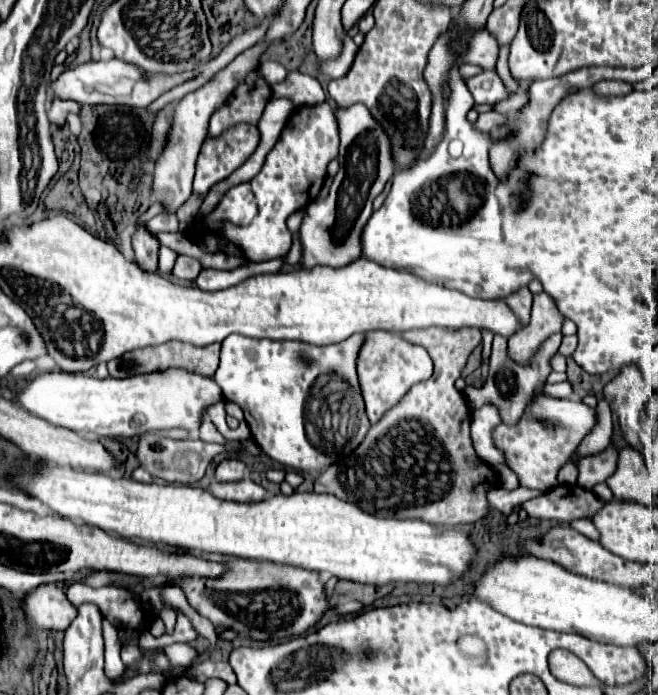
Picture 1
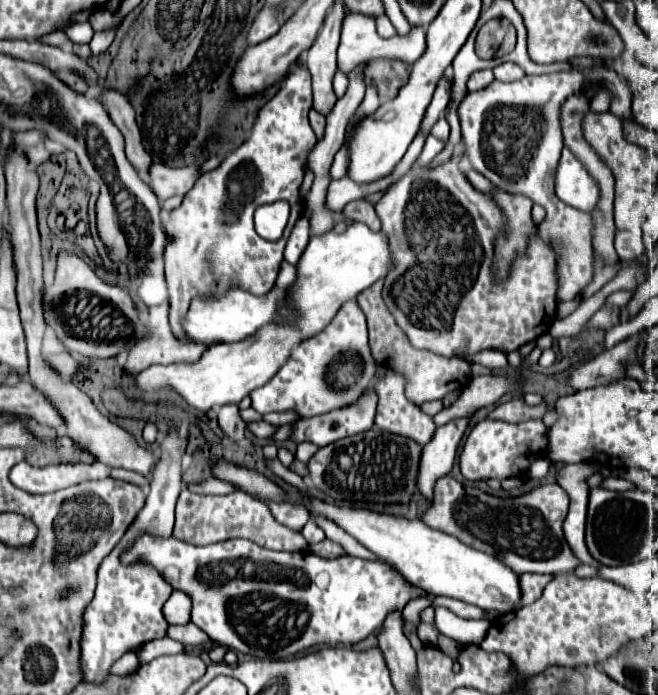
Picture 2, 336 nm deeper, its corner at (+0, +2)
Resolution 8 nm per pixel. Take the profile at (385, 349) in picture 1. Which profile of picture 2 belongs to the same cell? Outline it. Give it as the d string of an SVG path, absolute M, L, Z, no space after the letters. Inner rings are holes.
M387 370L387 374L375 382L375 390L379 396L375 424L381 430L411 438L419 446L425 446L437 426L431 416L423 414L417 404L405 398L405 378L395 370Z

